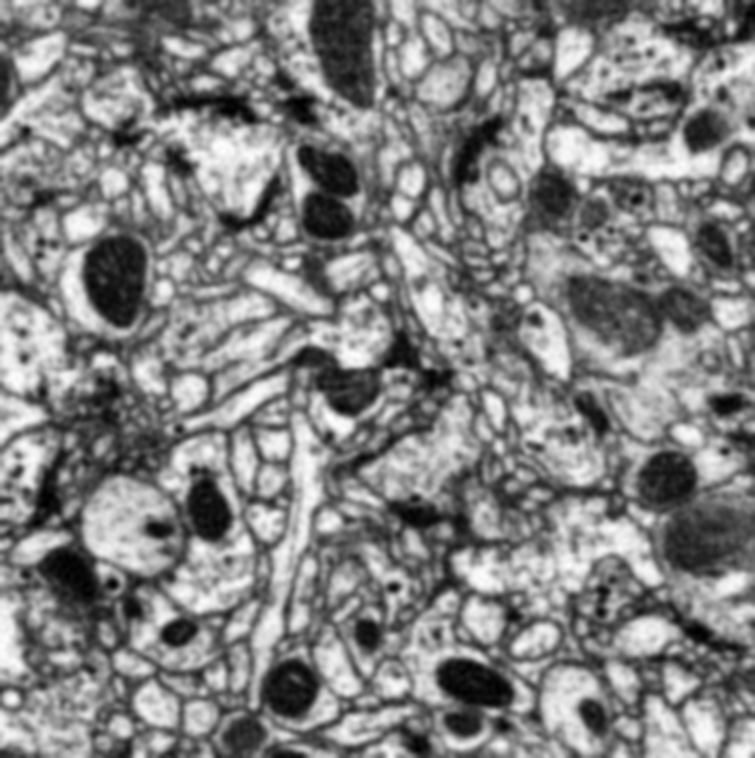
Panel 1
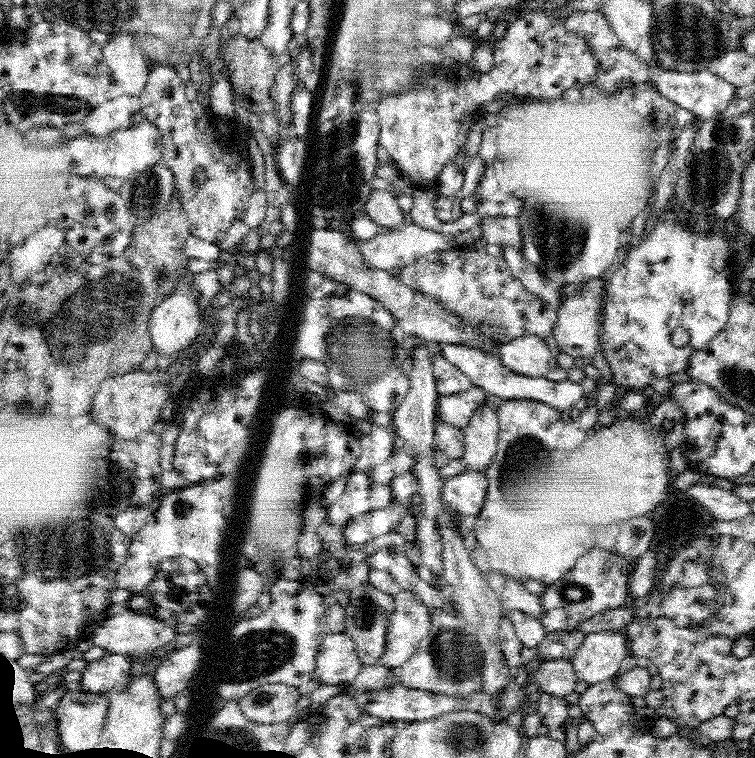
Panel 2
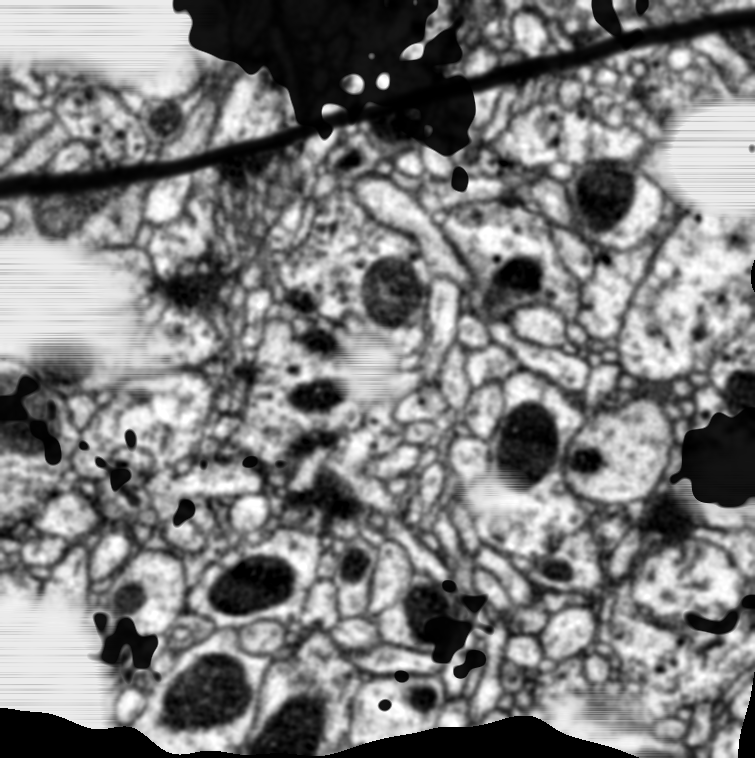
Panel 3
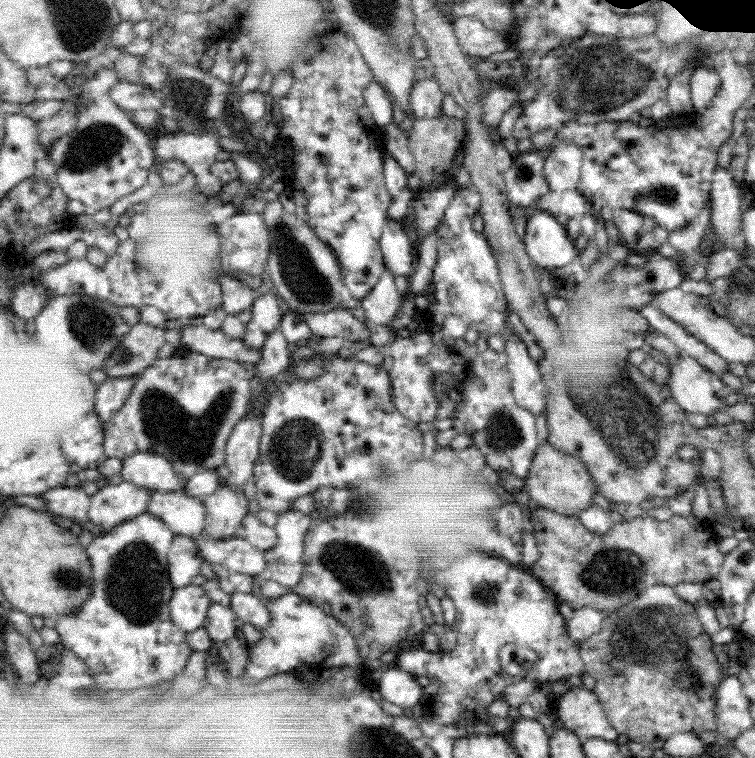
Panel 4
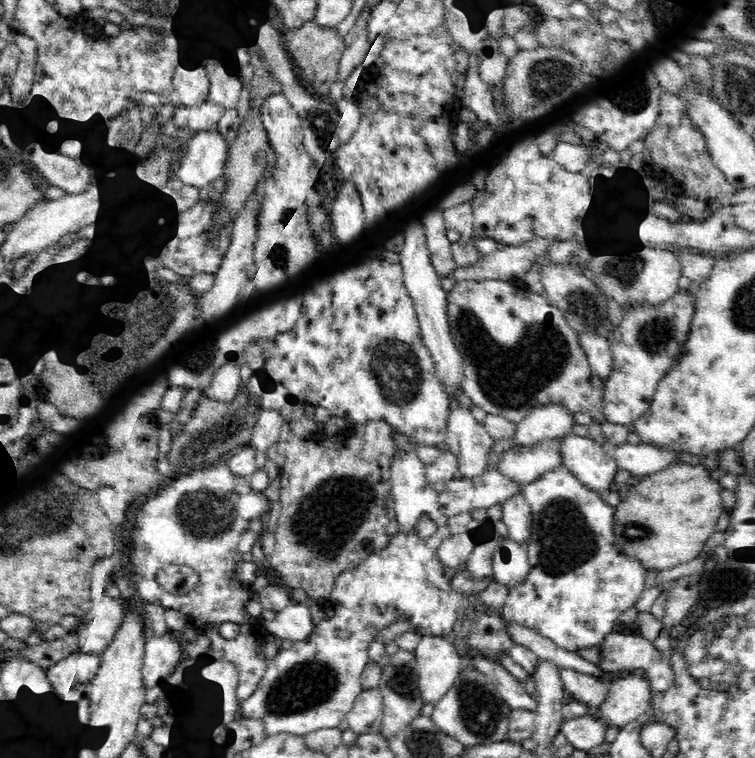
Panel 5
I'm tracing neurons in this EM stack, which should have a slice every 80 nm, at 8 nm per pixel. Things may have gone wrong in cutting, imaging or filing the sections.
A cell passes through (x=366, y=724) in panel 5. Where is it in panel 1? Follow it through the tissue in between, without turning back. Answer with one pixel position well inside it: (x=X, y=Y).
(x=392, y=683)

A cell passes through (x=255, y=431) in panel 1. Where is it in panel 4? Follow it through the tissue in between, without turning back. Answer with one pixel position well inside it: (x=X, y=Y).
(x=185, y=516)

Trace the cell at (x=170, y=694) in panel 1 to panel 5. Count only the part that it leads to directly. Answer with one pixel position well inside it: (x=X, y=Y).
(x=627, y=698)

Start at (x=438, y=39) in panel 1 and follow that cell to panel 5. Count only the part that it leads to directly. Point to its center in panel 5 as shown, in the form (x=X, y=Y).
(x=329, y=10)

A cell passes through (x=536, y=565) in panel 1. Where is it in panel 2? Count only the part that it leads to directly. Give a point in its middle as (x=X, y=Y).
(x=211, y=524)

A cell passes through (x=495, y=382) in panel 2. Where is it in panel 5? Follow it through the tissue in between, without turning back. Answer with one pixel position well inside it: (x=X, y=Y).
(x=584, y=458)

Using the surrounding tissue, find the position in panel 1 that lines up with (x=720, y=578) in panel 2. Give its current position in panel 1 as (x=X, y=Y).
(x=29, y=630)

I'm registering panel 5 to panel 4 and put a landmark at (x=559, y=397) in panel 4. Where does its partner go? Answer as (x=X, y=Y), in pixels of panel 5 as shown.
(x=186, y=321)

